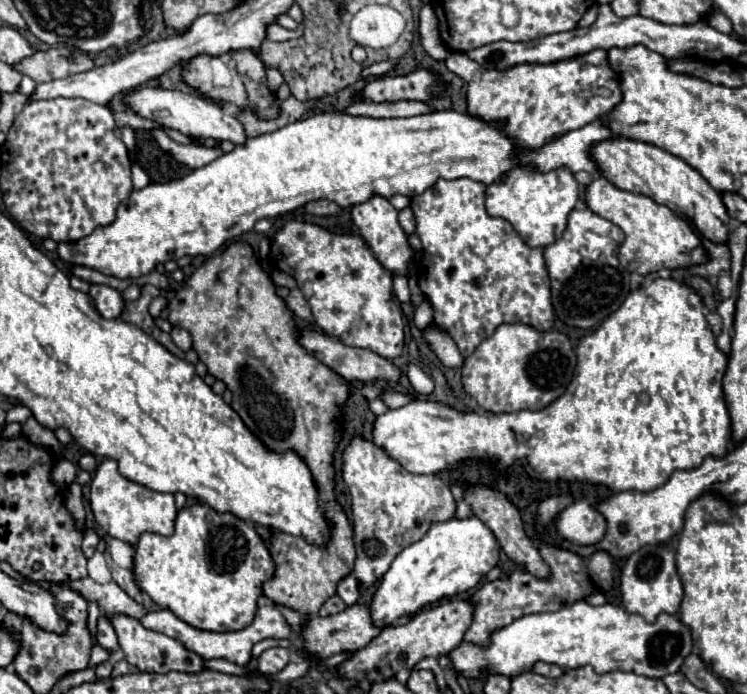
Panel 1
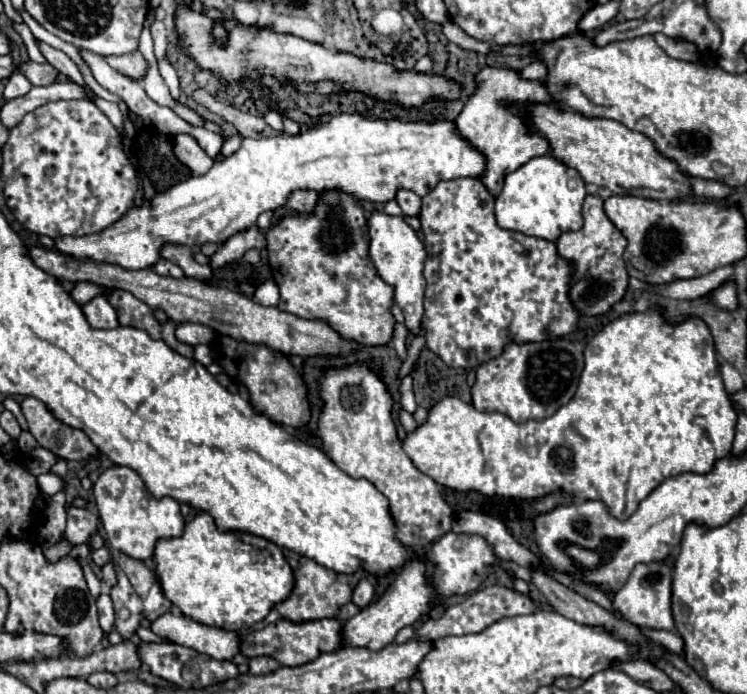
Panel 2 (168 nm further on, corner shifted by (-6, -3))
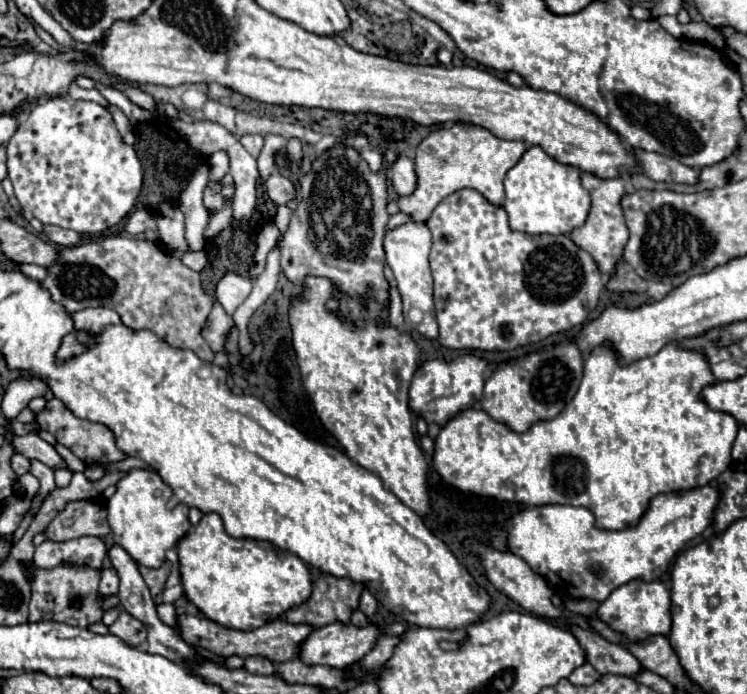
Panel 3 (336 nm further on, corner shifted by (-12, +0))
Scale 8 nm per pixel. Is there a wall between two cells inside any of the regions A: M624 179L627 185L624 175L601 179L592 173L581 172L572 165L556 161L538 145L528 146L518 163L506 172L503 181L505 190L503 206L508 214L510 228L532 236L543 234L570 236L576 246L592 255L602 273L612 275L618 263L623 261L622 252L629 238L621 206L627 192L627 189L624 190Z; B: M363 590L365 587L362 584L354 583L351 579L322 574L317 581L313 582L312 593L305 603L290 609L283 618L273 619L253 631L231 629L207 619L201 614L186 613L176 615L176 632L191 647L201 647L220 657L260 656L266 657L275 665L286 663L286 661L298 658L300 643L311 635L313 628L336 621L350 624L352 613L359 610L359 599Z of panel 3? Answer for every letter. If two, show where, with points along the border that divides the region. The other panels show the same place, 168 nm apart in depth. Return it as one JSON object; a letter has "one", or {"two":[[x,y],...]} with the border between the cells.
{"A":{"two":[[581,172],[579,181],[589,195],[590,206],[583,223],[574,228],[569,235]]},"B":{"two":[[284,617],[289,622],[308,624],[312,628]]}}

